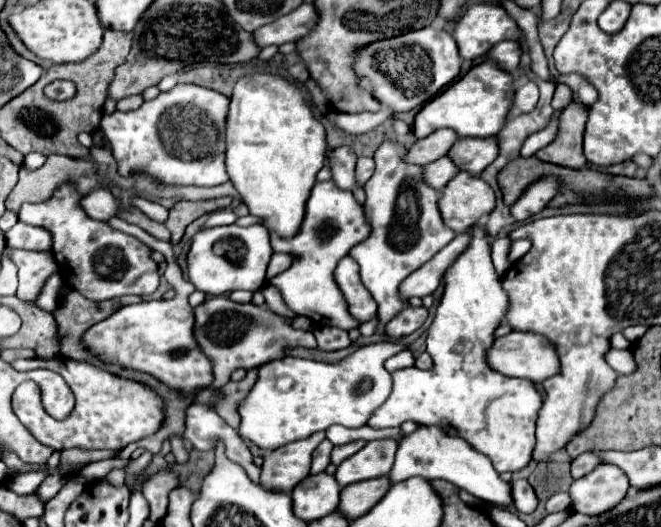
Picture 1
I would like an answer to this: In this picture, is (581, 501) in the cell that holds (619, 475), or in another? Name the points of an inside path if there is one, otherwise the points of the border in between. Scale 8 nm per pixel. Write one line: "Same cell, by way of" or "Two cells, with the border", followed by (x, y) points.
Same cell, by way of (601, 487)

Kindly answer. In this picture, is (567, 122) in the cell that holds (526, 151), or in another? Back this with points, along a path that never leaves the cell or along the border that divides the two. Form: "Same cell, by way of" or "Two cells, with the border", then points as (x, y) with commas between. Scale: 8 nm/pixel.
Two cells, with the border (535, 156), (535, 154), (540, 149), (543, 149), (547, 144), (550, 144), (554, 140), (554, 137), (557, 133), (557, 115)

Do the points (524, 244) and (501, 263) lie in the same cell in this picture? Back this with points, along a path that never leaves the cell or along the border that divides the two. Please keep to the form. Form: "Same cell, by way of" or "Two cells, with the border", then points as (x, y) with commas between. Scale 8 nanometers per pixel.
Two cells, with the border (511, 263), (511, 261), (508, 259), (508, 255), (510, 254), (510, 247), (512, 247), (513, 240)

